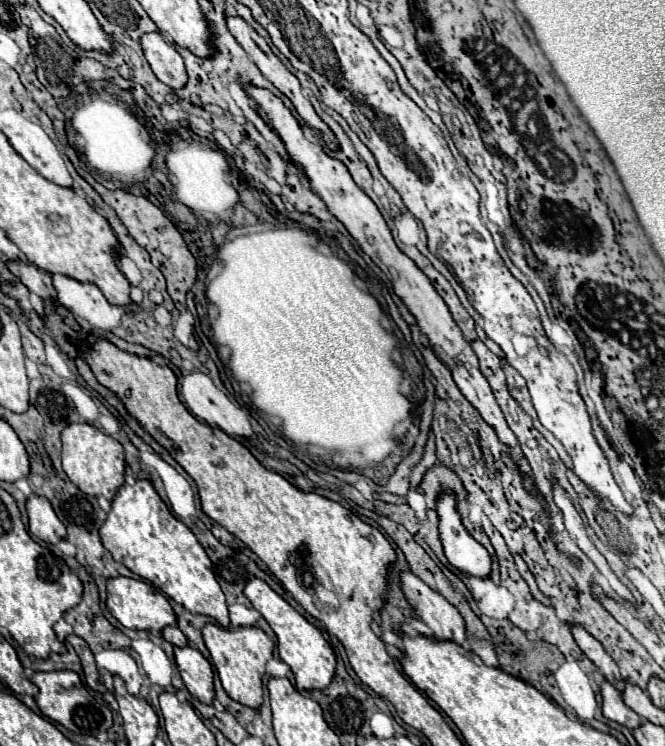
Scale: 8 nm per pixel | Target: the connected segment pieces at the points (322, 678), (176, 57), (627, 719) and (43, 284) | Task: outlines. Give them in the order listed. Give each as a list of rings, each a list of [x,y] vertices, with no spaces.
[[[251,579],[245,589],[243,595],[251,601],[251,605],[263,615],[263,619],[269,623],[269,627],[273,629],[275,637],[277,637],[277,651],[279,657],[291,667],[293,675],[295,675],[295,687],[313,691],[313,689],[325,689],[325,685],[329,685],[329,681],[333,679],[335,673],[335,653],[331,649],[331,645],[323,639],[321,631],[311,625],[301,613],[297,613],[283,597],[279,597],[265,581],[261,579]]]
[[[145,33],[145,37],[141,37],[141,47],[159,81],[171,89],[185,87],[187,71],[183,59],[175,47],[165,37],[161,37],[161,33]]]
[[[605,681],[601,685],[601,695],[603,695],[603,715],[609,719],[609,721],[615,721],[627,729],[637,729],[641,727],[641,717],[637,717],[637,713],[633,713],[621,699],[621,693],[609,685],[609,681]]]
[[[13,261],[9,263],[9,269],[13,275],[17,275],[21,279],[21,283],[35,295],[39,295],[43,301],[53,301],[57,303],[57,293],[53,289],[53,283],[51,283],[51,275],[47,271],[41,271],[37,269],[35,265],[31,263],[19,263],[19,261]]]

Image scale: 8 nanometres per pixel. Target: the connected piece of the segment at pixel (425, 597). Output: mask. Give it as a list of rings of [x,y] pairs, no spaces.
[[[401,571],[399,581],[407,603],[437,639],[451,639],[459,645],[465,641],[465,623],[459,611],[443,595],[429,589],[411,571]]]

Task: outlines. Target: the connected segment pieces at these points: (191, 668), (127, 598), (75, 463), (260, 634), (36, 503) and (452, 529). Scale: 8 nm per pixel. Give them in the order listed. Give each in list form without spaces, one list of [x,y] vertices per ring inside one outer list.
[[[173,647],[179,675],[193,697],[211,705],[215,699],[211,663],[193,647]]]
[[[111,577],[107,579],[107,609],[115,619],[127,629],[145,629],[145,631],[161,631],[165,625],[177,625],[177,617],[169,605],[169,601],[147,581],[133,577]]]
[[[71,423],[61,433],[63,441],[63,471],[67,477],[85,493],[85,495],[103,495],[105,499],[113,499],[117,489],[125,483],[125,455],[119,441],[99,431],[89,423]]]
[[[207,623],[201,629],[205,647],[211,655],[213,667],[221,679],[223,689],[233,701],[239,701],[247,707],[257,709],[263,703],[263,673],[265,663],[273,657],[275,641],[257,627],[237,627],[237,629],[223,629],[215,623]]]
[[[33,495],[33,501],[27,501],[27,513],[29,513],[29,529],[31,533],[45,541],[45,543],[57,543],[67,537],[65,525],[55,515],[53,507],[45,497]]]
[[[451,493],[439,497],[437,513],[439,513],[439,531],[441,531],[445,557],[449,559],[451,567],[455,567],[465,575],[473,575],[481,579],[489,577],[491,557],[487,549],[481,543],[477,543],[463,527],[459,513],[455,509],[455,497]]]

